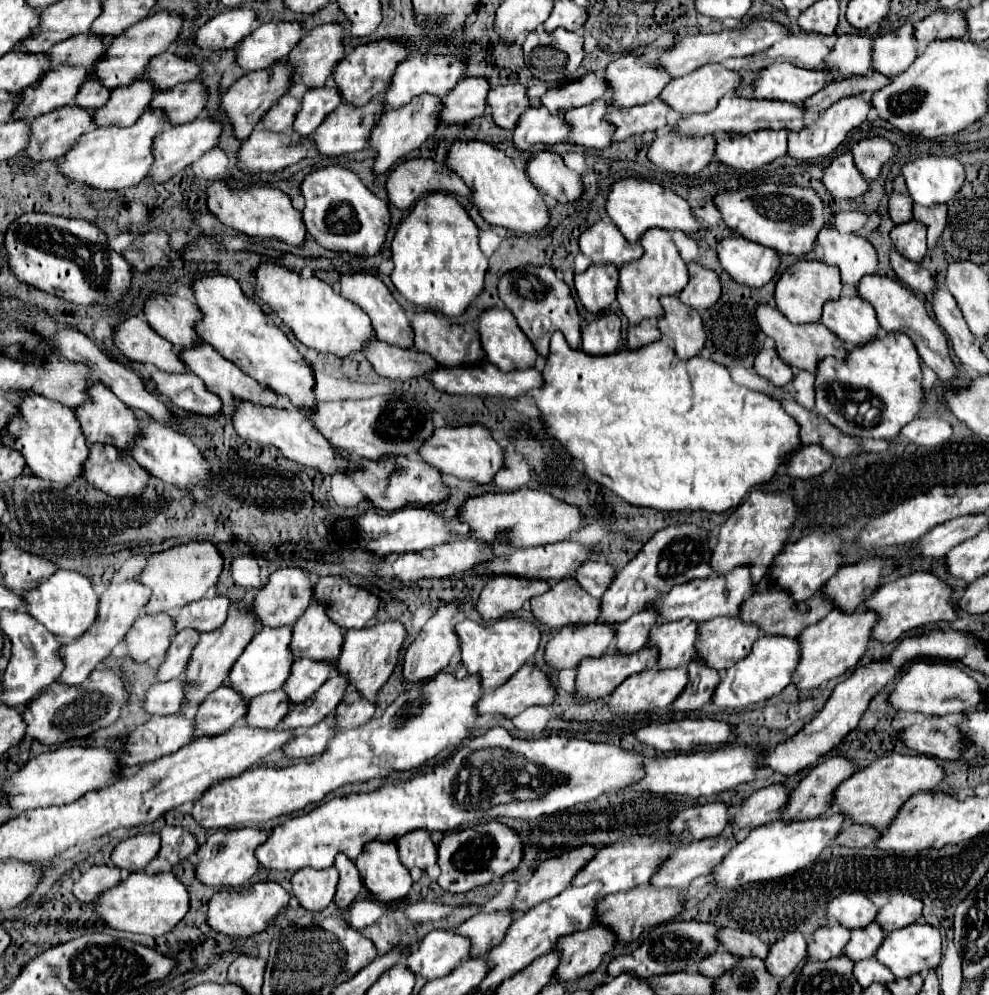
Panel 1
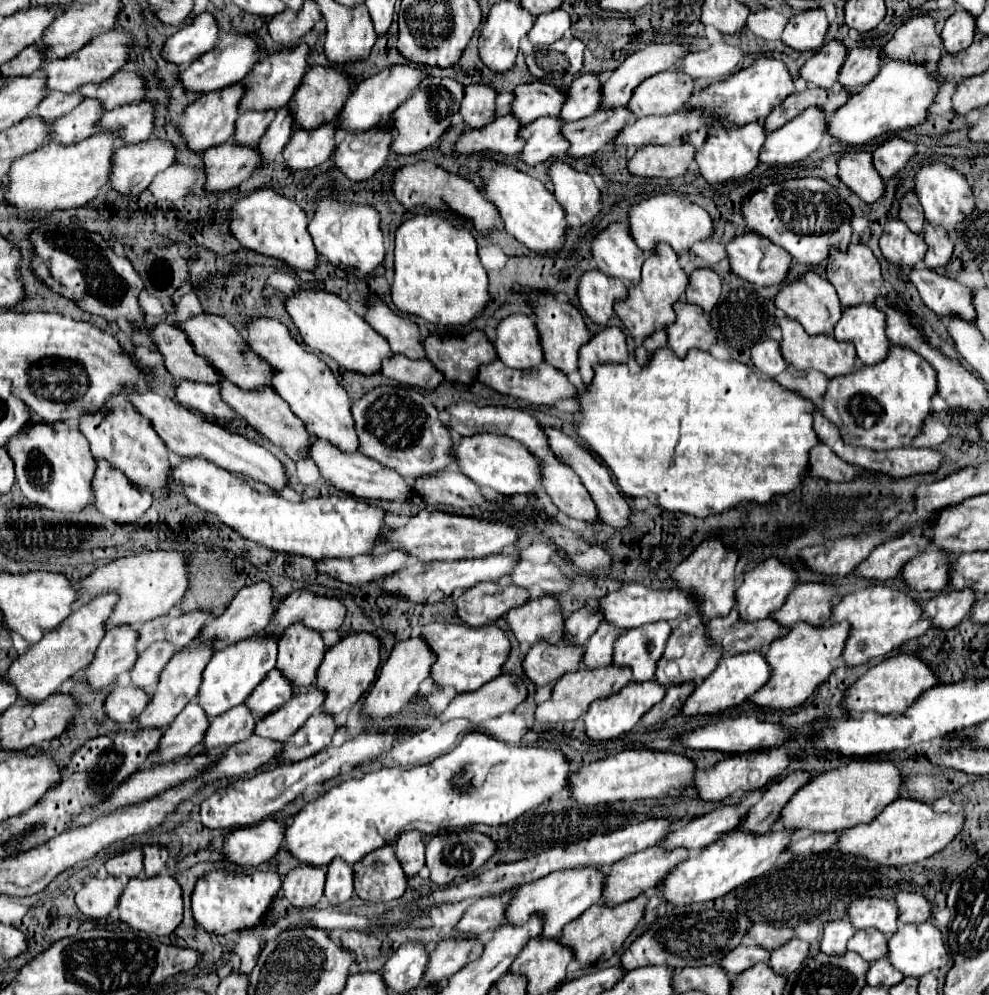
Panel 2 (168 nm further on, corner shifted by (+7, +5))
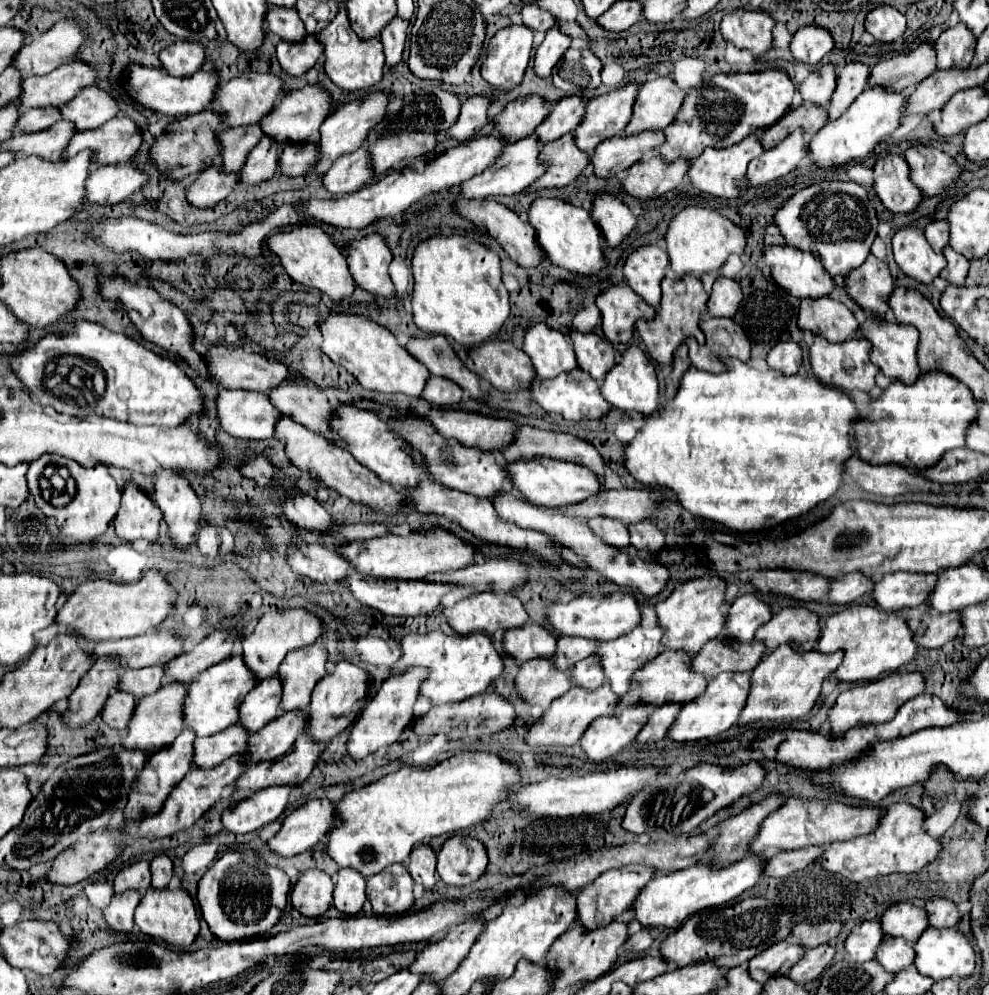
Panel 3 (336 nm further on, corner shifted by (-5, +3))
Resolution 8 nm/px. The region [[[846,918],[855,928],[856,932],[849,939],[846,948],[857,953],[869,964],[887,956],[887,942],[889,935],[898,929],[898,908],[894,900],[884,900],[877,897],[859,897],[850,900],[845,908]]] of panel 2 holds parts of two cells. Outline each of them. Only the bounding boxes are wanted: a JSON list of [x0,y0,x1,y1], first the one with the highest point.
[[845,898,898,935],[846,928,889,964]]

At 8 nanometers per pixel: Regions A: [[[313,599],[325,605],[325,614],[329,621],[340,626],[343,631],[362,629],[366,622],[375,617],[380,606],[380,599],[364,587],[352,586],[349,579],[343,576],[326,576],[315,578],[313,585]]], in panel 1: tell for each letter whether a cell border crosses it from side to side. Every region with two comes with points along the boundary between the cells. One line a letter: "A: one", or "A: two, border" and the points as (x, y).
A: one

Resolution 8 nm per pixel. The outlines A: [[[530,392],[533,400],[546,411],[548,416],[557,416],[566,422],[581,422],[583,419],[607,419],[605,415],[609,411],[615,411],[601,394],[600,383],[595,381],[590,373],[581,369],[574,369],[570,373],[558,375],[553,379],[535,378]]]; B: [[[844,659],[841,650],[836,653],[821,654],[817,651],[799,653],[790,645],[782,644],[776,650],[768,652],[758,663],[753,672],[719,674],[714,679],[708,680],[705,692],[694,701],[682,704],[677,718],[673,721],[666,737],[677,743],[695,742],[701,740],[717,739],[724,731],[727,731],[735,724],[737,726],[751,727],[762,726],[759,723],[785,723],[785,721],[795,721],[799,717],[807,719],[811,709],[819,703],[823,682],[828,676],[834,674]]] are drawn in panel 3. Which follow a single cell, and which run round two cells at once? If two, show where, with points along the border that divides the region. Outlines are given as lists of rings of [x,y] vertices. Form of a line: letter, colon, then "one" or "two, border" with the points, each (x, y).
A: one
B: two, border (751, 672), (750, 687), (744, 700), (744, 705), (736, 718), (736, 723)

